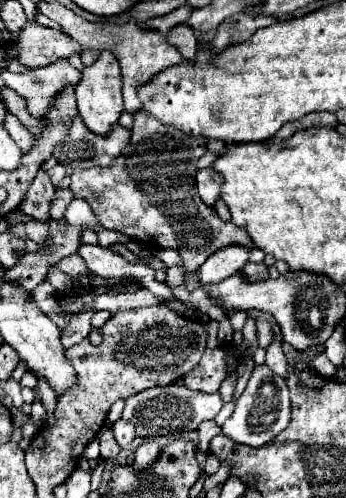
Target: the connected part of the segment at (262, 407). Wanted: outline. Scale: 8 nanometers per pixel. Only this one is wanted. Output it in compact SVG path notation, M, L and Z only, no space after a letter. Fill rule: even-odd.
M259 364L253 368L253 374L247 382L245 392L241 394L241 398L237 400L235 412L225 420L223 434L239 444L247 444L247 446L263 446L267 444L271 438L275 438L283 428L287 428L289 424L289 412L291 412L291 404L289 404L289 388L285 384L285 380L281 376L275 376L275 372L271 372L271 368L267 368L265 364ZM263 384L273 384L277 394L275 398L261 398L261 386Z

